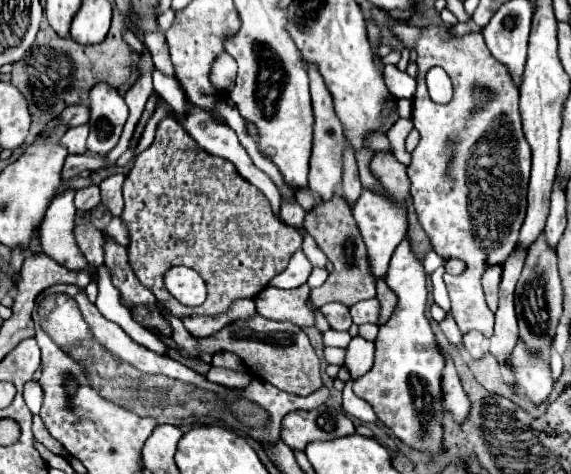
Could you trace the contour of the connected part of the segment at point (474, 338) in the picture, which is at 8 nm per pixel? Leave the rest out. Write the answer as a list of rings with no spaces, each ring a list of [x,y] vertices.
[[[472,331],[472,333],[466,333],[466,335],[464,335],[464,347],[466,347],[466,351],[470,353],[470,357],[472,357],[472,359],[482,359],[482,357],[486,355],[486,351],[484,351],[482,343],[484,343],[484,337],[482,337],[482,335],[478,335],[476,331]]]

